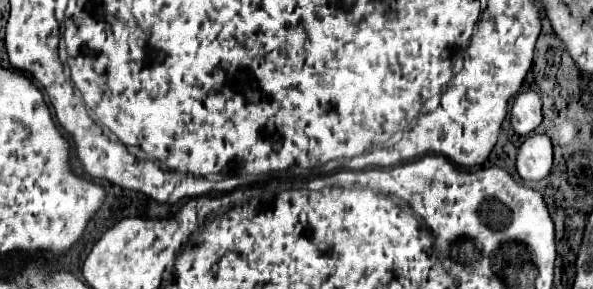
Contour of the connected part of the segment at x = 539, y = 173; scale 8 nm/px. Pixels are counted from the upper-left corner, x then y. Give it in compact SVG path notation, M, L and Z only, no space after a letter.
M545 134L529 136L517 154L517 172L523 180L543 180L551 174L553 148Z

